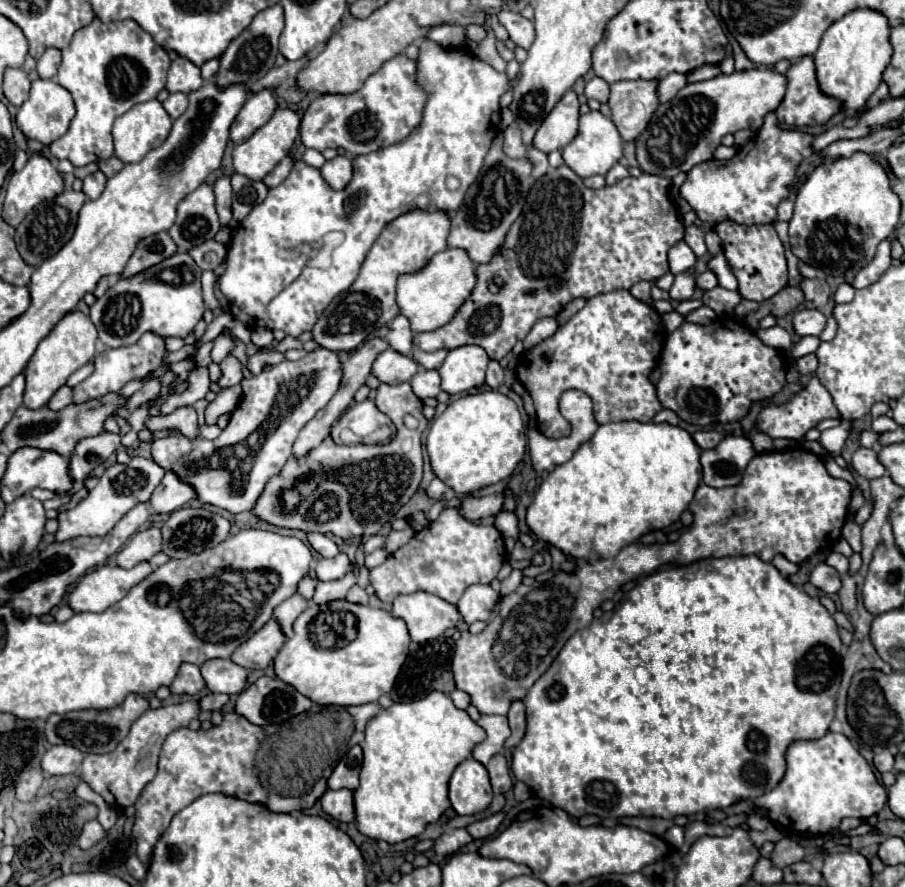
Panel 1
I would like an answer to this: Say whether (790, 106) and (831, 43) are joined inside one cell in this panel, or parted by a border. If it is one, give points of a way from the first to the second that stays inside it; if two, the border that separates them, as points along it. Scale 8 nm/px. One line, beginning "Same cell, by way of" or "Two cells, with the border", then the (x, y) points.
Two cells, with the border (812, 56), (816, 67), (817, 81), (823, 93), (840, 99), (844, 103), (844, 110)

